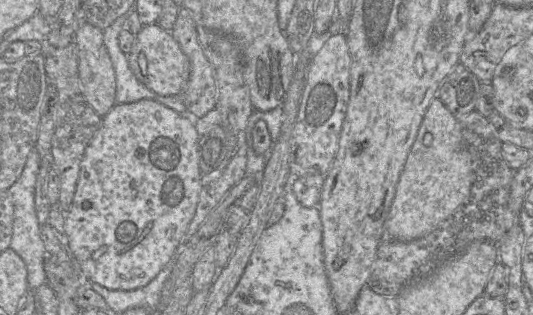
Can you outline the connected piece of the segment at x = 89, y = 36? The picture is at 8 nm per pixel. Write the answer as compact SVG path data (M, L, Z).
M85 22L75 34L78 54L78 71L82 93L101 117L104 117L116 104L116 77L114 67L103 40L103 30Z

